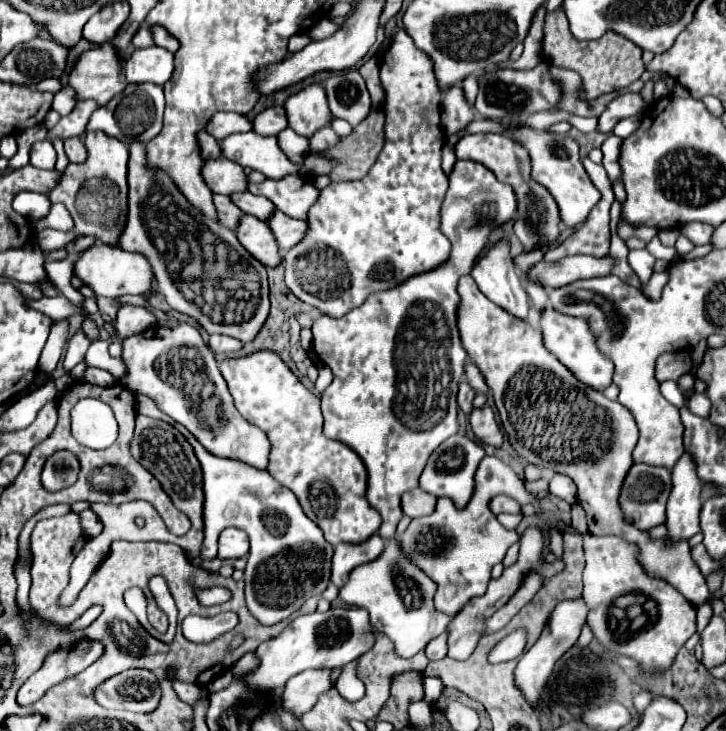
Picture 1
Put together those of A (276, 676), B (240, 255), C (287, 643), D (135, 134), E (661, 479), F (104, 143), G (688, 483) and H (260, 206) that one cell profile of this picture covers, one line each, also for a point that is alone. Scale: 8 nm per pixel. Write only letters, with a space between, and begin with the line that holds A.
A C
B
D
E
F
G
H

